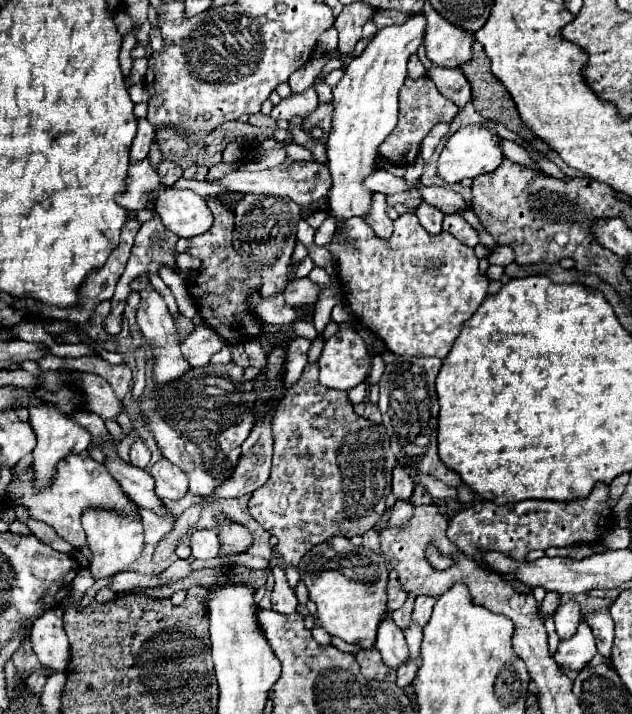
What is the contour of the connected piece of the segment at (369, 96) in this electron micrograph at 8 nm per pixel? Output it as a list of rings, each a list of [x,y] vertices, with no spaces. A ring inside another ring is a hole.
[[[413,14],[409,16],[401,26],[389,26],[389,28],[381,28],[373,38],[377,38],[377,58],[369,56],[369,88],[367,88],[367,80],[365,80],[365,72],[357,70],[353,64],[349,64],[345,68],[345,76],[341,78],[341,82],[333,88],[333,126],[331,126],[331,134],[327,138],[327,154],[329,154],[329,170],[333,176],[333,188],[329,190],[329,208],[333,212],[333,216],[339,218],[339,224],[345,222],[351,216],[365,216],[369,212],[369,204],[371,204],[371,190],[365,190],[361,186],[363,178],[367,174],[371,174],[375,170],[375,158],[377,158],[377,146],[389,136],[389,132],[395,128],[397,124],[397,92],[403,86],[405,78],[407,78],[407,60],[413,52],[417,52],[417,48],[423,44],[423,36],[425,36],[425,16],[423,14]]]

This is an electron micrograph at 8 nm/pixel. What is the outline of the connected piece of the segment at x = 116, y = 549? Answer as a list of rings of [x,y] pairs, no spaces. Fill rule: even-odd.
[[[87,510],[81,518],[83,528],[87,532],[87,546],[91,550],[89,572],[95,580],[111,578],[117,572],[131,570],[143,552],[143,526],[141,518],[121,516],[109,510]]]

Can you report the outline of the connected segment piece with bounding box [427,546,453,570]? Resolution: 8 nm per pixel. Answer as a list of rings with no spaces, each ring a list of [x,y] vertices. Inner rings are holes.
[[[429,546],[429,550],[427,550],[427,560],[429,560],[431,566],[435,566],[437,570],[445,570],[445,568],[451,566],[451,562],[453,562],[449,556],[437,554],[437,550],[433,550],[433,546]]]

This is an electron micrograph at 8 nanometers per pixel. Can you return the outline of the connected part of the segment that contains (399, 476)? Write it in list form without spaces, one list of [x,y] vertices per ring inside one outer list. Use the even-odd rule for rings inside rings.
[[[395,466],[395,470],[393,470],[393,494],[395,494],[395,498],[409,500],[413,494],[413,488],[415,488],[415,484],[411,482],[409,474],[401,466]]]

